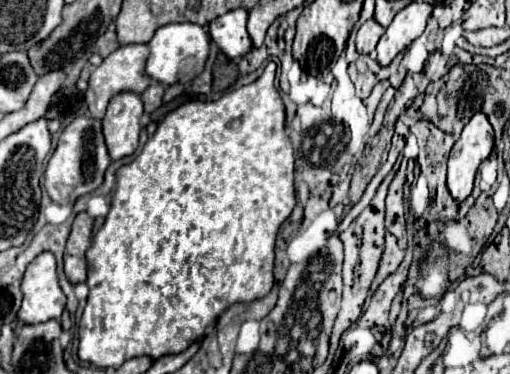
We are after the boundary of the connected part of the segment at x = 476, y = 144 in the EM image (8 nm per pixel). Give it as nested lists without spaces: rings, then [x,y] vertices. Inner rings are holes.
[[[476,112],[454,142],[448,158],[448,190],[454,200],[464,202],[474,186],[474,176],[482,160],[494,146],[494,130],[486,114]]]

